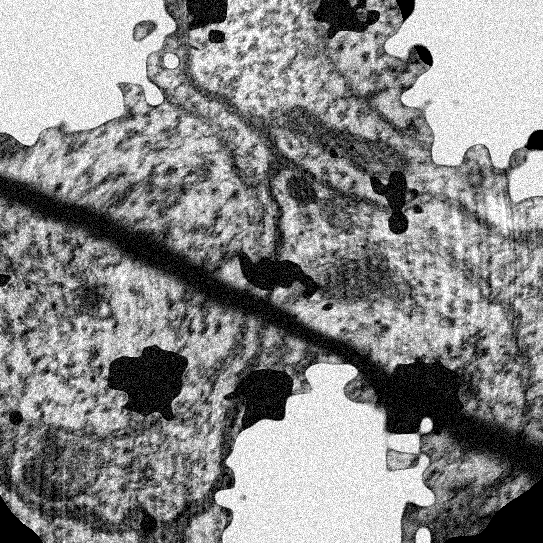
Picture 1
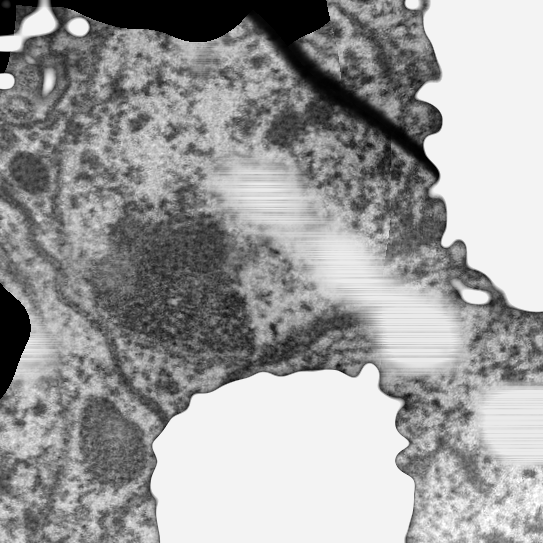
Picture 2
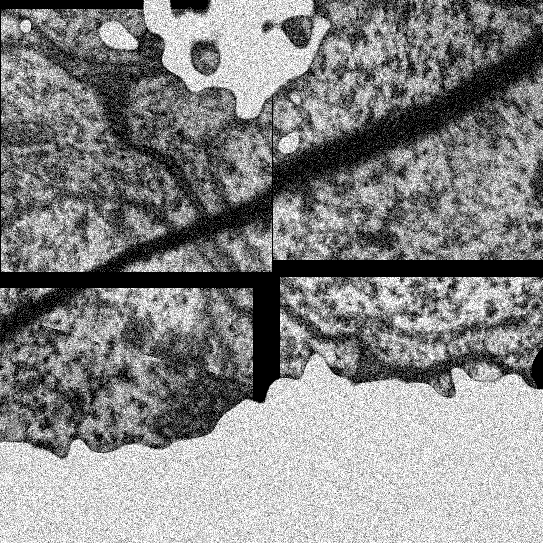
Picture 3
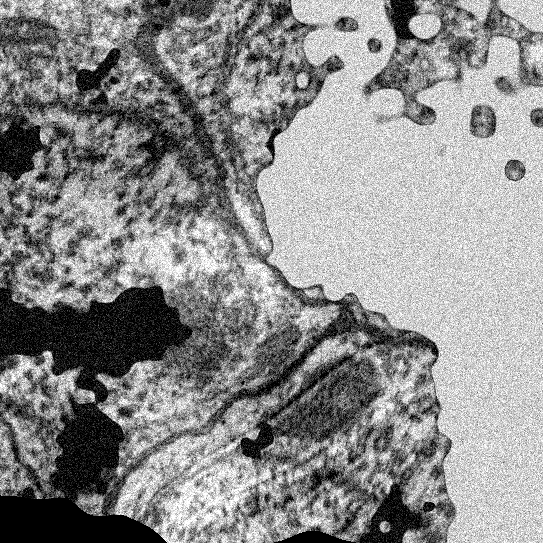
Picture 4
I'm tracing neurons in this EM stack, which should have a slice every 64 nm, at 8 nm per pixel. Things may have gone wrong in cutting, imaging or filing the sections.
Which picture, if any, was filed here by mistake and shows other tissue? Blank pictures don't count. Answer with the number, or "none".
none

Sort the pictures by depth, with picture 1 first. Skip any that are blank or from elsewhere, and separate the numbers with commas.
1, 3, 4, 2

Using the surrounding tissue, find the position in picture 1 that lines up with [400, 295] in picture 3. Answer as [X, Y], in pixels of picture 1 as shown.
[198, 172]

